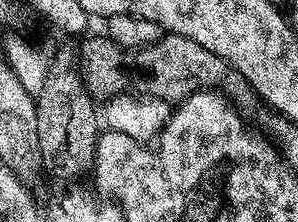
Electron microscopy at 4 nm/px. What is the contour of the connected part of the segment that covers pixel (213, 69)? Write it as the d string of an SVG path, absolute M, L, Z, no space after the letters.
M104 34L88 36L84 37L86 40L82 42L81 52L79 48L75 60L79 65L81 81L94 101L104 102L110 96L128 93L132 89L129 87L134 84L138 93L166 100L169 105L176 106L193 92L220 89L220 84L229 76L229 99L238 106L254 103L255 93L247 81L239 73L231 71L223 58L211 54L211 50L199 46L199 42L191 42L191 38L165 34L146 48L126 50Z

